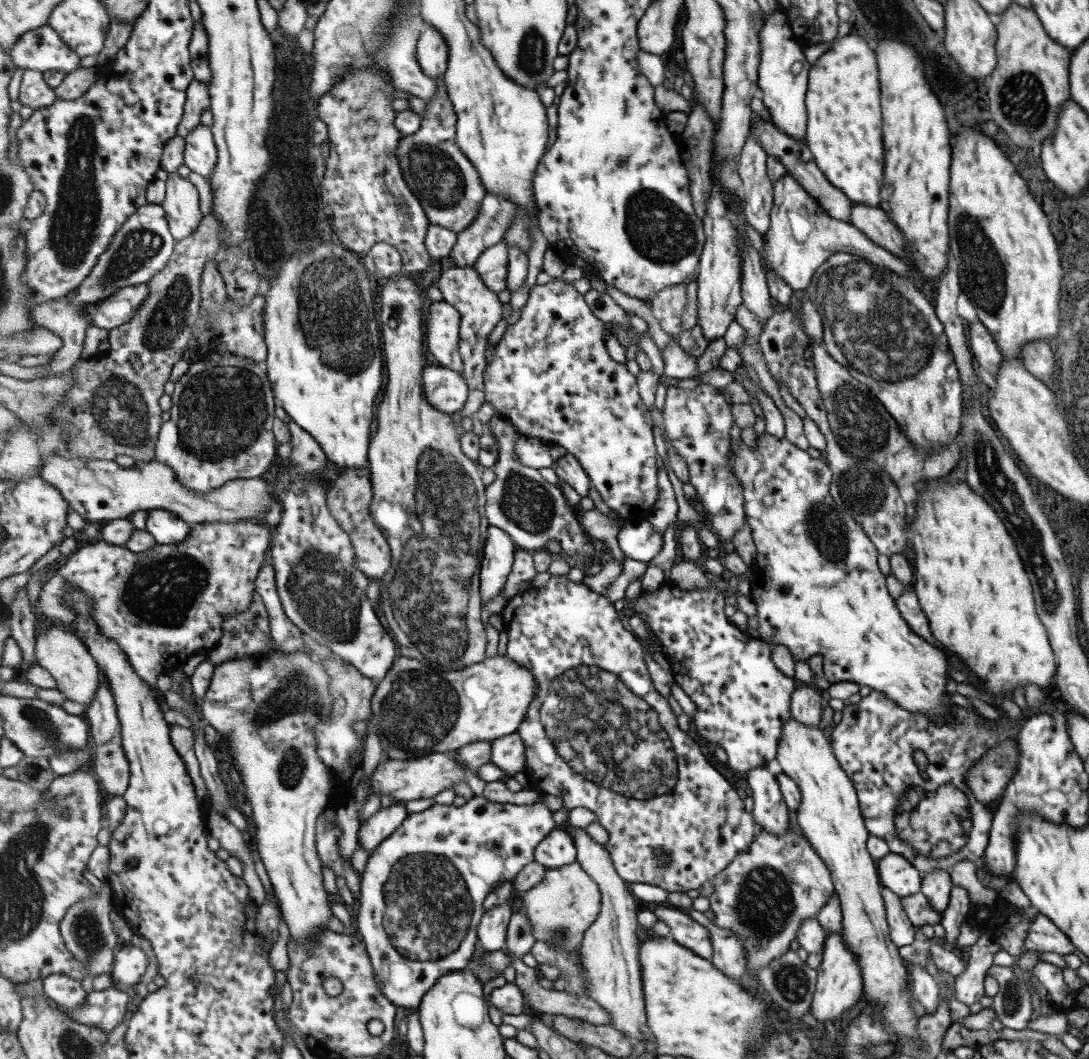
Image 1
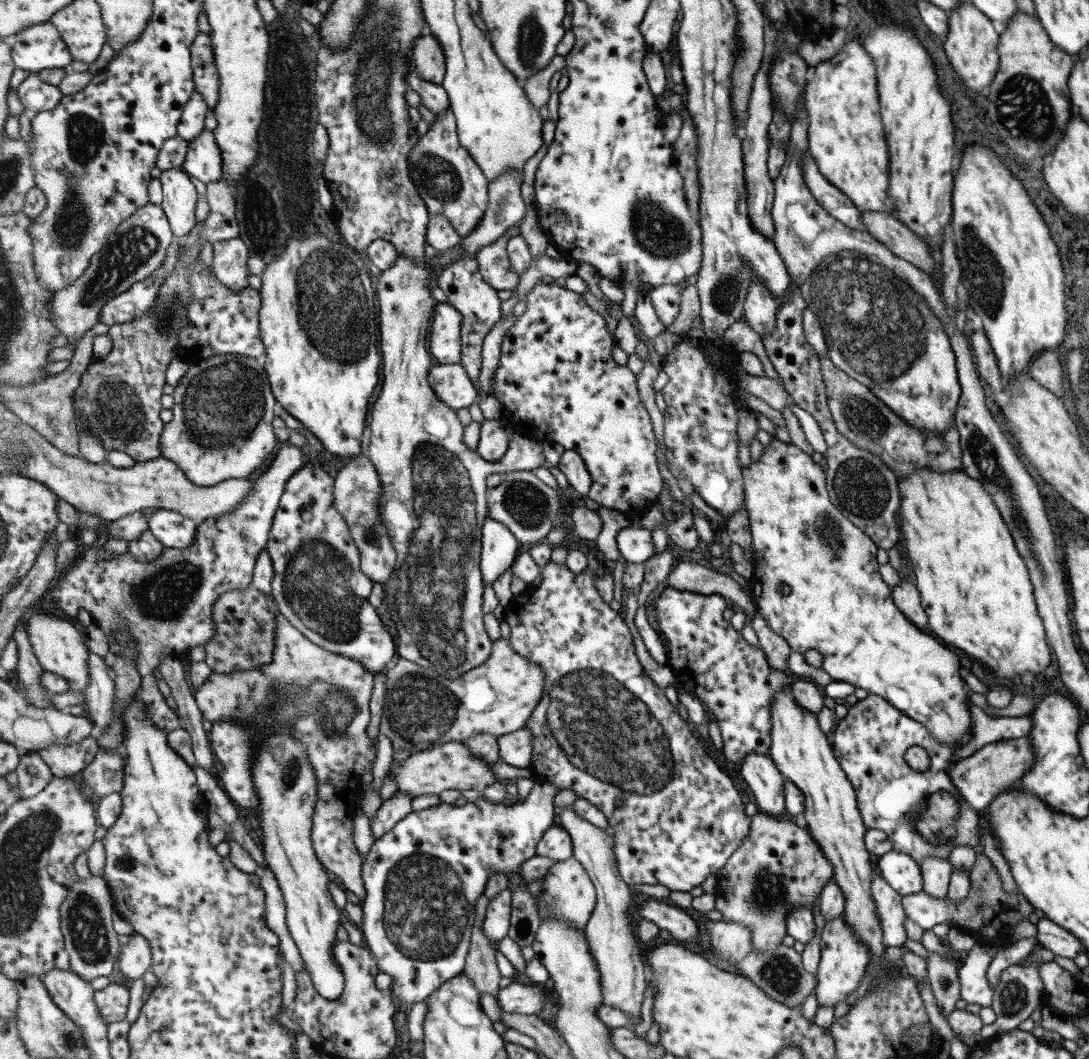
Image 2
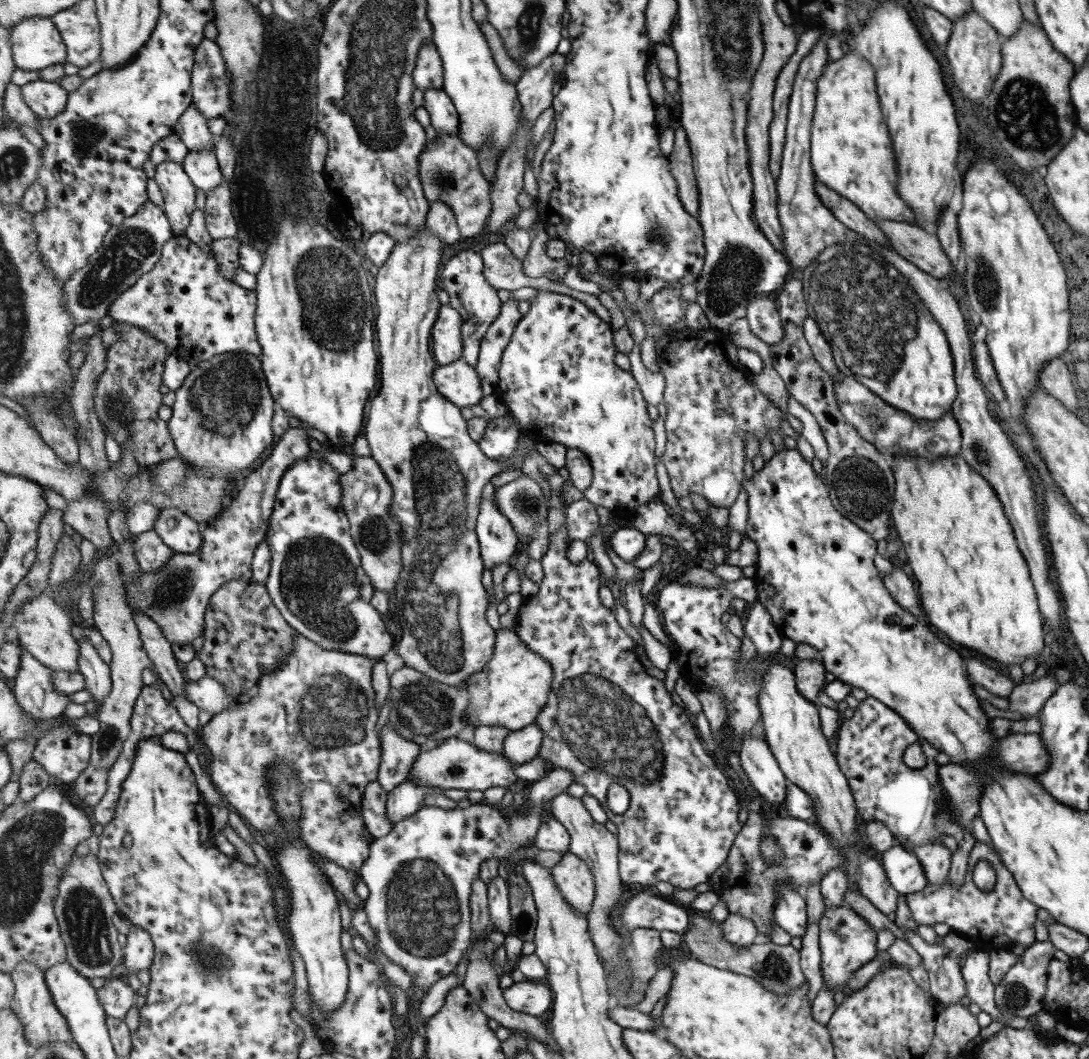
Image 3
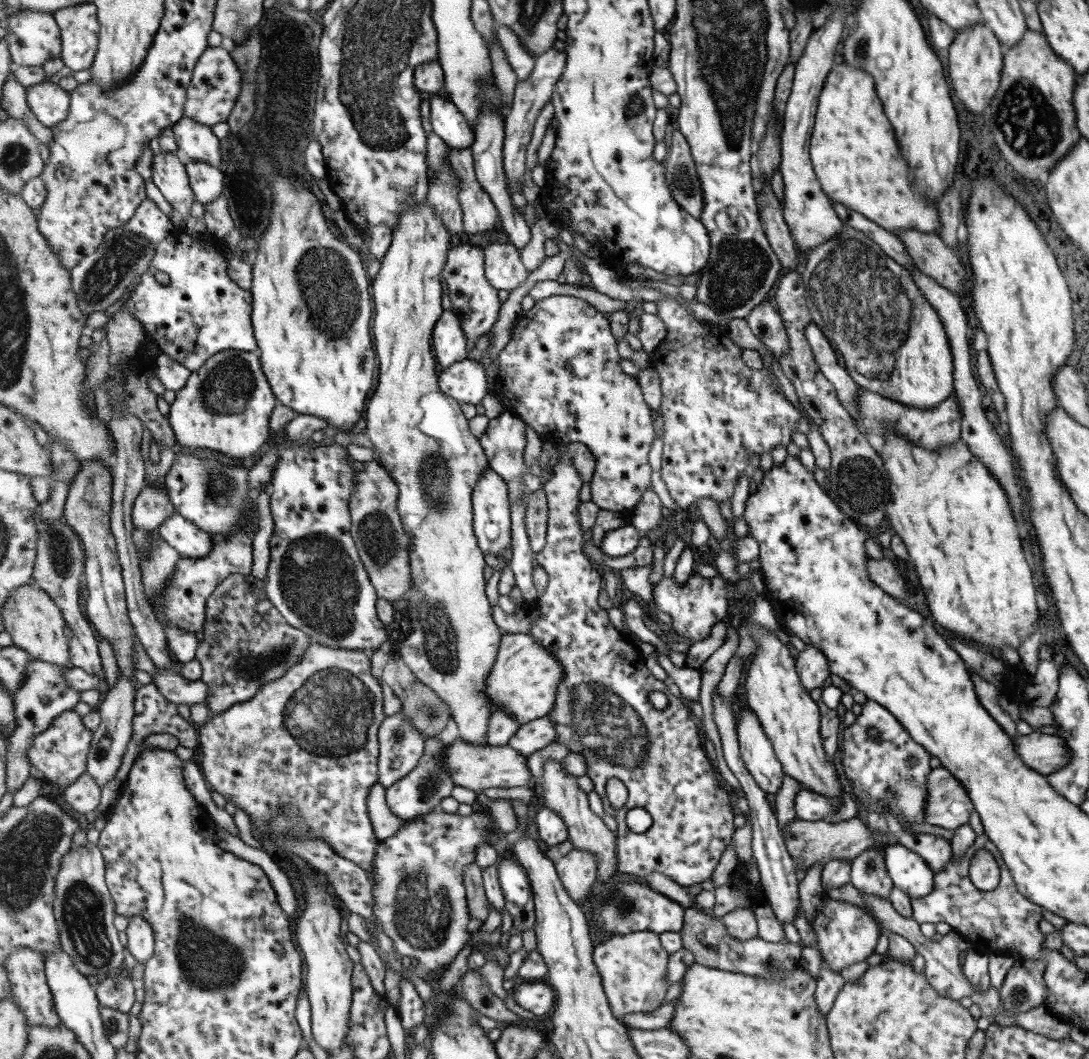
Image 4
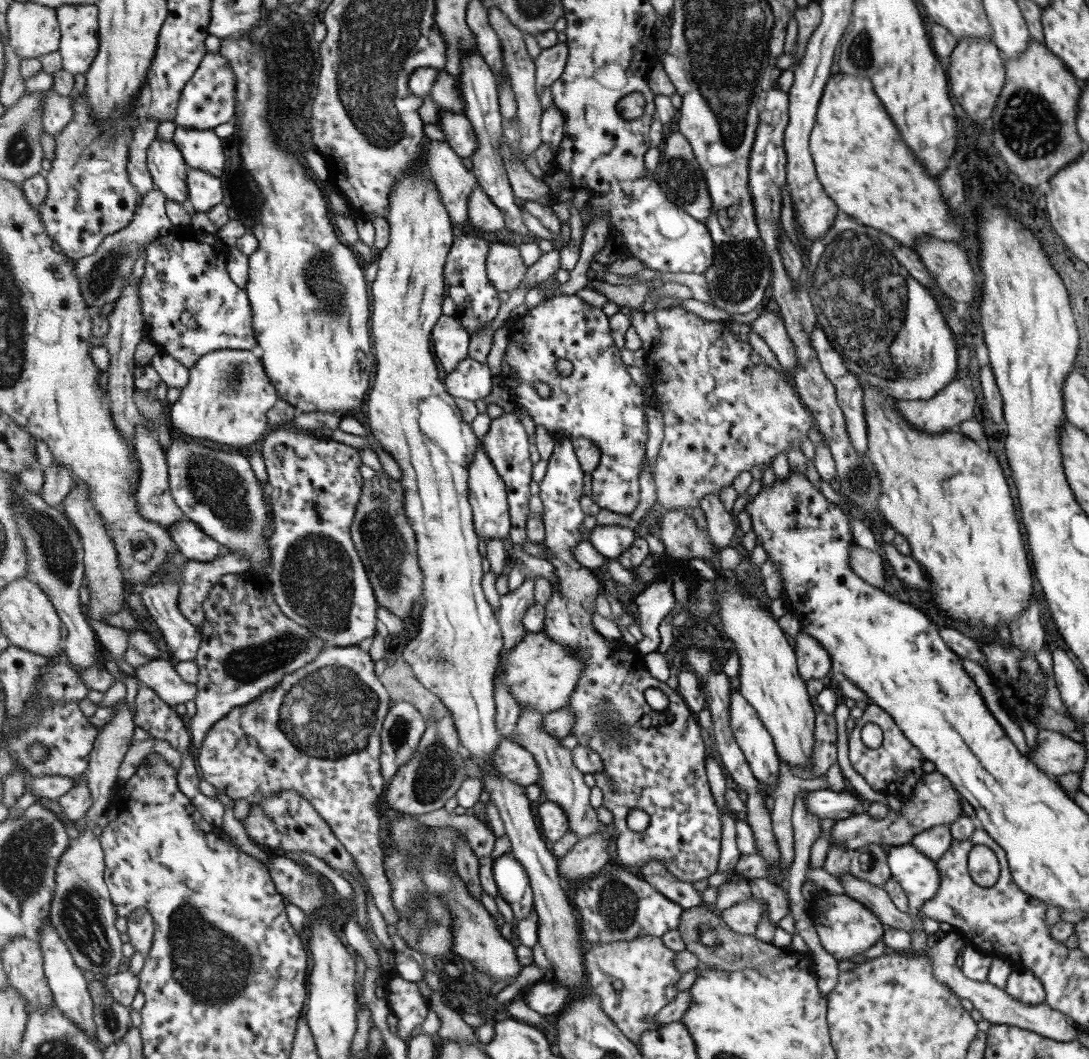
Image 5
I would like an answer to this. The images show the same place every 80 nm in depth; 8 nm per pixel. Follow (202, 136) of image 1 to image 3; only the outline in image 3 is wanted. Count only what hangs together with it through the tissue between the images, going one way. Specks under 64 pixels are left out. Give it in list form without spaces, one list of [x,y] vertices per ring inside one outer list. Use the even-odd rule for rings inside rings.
[[[217,143],[212,149],[191,151],[182,162],[187,174],[192,178],[193,184],[203,190],[206,196],[210,190],[217,188],[223,182],[224,177],[216,145]]]

